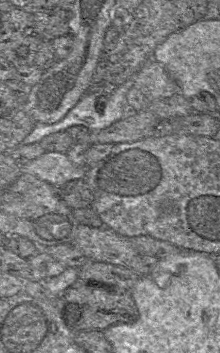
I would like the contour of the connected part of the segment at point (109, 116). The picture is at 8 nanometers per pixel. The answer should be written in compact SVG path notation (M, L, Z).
M134 77L128 79L110 95L97 95L87 92L57 123L36 123L33 130L24 138L21 144L40 143L44 137L66 131L76 125L85 126L91 131L108 128L115 122L125 118L129 113L130 109L126 96L133 85Z

